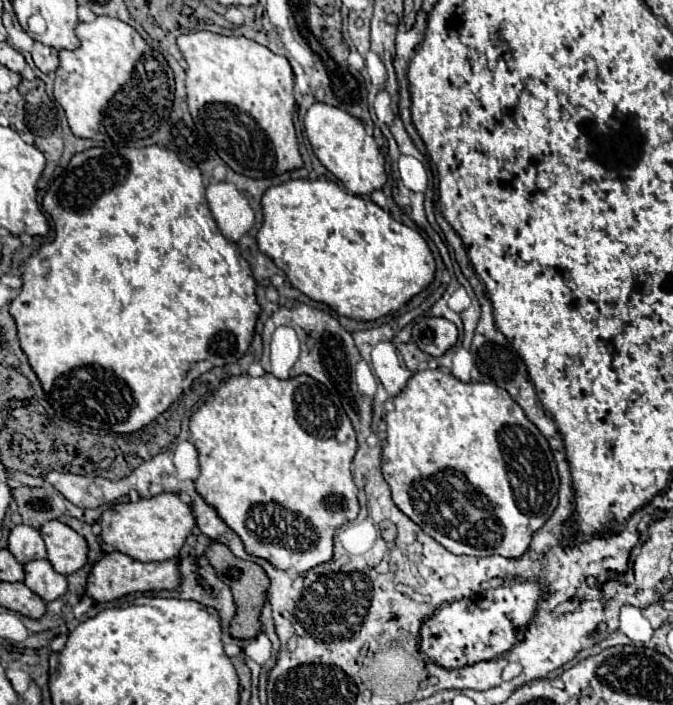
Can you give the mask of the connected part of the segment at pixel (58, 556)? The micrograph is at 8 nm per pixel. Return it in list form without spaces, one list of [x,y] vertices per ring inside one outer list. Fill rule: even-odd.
[[[48,521],[40,527],[40,535],[46,543],[48,561],[56,573],[70,575],[86,563],[86,541],[60,521]]]

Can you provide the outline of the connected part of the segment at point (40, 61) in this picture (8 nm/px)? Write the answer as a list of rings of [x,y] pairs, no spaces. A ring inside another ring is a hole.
[[[34,43],[34,49],[32,49],[32,59],[34,59],[34,65],[42,71],[42,73],[48,73],[52,75],[58,67],[58,51],[52,49],[52,47],[46,47],[42,43]]]

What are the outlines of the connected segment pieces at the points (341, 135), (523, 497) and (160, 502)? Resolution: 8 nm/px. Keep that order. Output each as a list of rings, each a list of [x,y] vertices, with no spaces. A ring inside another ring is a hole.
[[[314,103],[304,117],[304,125],[314,155],[350,193],[358,197],[368,197],[374,191],[382,189],[382,185],[386,183],[384,155],[380,153],[374,137],[364,131],[364,125],[358,119],[338,107]]]
[[[426,369],[418,371],[406,385],[406,389],[394,397],[394,411],[386,415],[386,445],[382,453],[382,475],[388,481],[392,489],[392,499],[396,507],[410,517],[426,535],[436,539],[440,545],[444,545],[454,555],[472,555],[472,557],[488,557],[488,555],[502,555],[506,559],[520,559],[534,533],[544,527],[544,523],[552,517],[556,505],[558,505],[558,487],[560,477],[556,471],[556,461],[552,455],[552,449],[546,441],[546,437],[530,423],[530,419],[524,415],[522,407],[508,395],[506,389],[494,385],[494,383],[462,383],[454,375],[444,373],[444,369]]]
[[[162,493],[150,499],[140,499],[136,503],[118,503],[106,509],[98,523],[102,527],[100,531],[102,543],[144,563],[168,561],[178,557],[182,543],[196,525],[192,507],[182,503],[180,497],[174,493]]]

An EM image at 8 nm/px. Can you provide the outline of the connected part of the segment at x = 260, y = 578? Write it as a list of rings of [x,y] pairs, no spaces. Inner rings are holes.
[[[212,543],[206,549],[206,559],[210,561],[210,565],[214,567],[216,575],[230,587],[230,591],[234,595],[236,615],[234,615],[234,619],[230,623],[230,635],[234,639],[252,639],[252,637],[256,637],[260,633],[260,621],[258,621],[258,617],[260,617],[264,599],[266,599],[266,587],[268,587],[266,573],[262,571],[260,565],[234,557],[232,551],[226,545],[222,545],[222,543]],[[248,607],[250,607],[250,623],[248,623]]]

